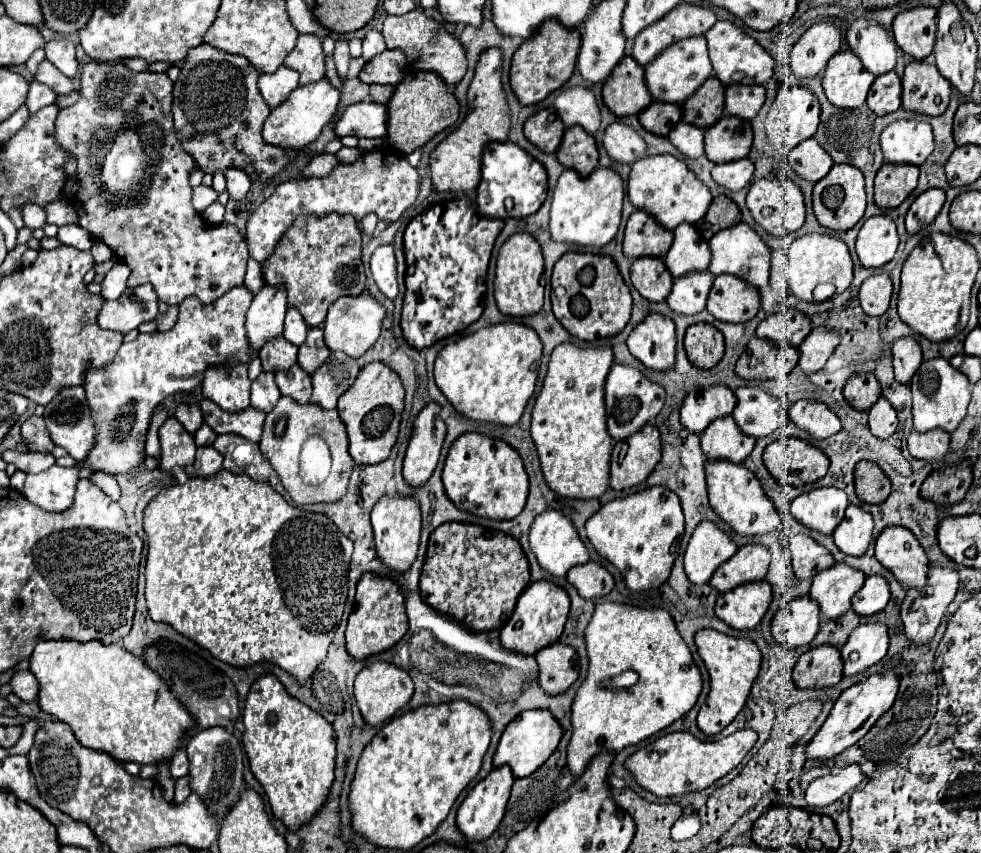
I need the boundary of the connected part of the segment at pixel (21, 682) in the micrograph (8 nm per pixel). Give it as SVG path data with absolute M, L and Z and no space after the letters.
M18 670L18 672L14 672L14 676L10 678L8 684L12 688L12 694L16 694L20 700L24 700L24 702L36 700L38 684L36 684L36 678L32 676L32 672Z

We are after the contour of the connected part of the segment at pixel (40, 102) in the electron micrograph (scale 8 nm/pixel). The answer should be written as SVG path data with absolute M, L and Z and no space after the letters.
M40 82L30 84L30 92L28 92L28 100L26 100L26 106L28 106L30 114L34 114L40 108L44 108L48 104L54 104L54 102L56 102L56 94L54 94L52 88L48 88L46 84L40 84Z

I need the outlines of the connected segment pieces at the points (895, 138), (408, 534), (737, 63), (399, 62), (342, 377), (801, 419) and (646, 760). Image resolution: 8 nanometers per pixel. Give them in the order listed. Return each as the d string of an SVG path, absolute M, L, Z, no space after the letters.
M898 120L882 132L880 146L888 164L920 166L934 150L932 128L920 120Z
M394 496L394 498L382 498L374 510L372 510L372 530L374 530L374 542L376 542L376 554L382 564L386 564L392 572L404 574L408 572L408 566L416 560L418 552L418 540L420 540L420 508L418 502L406 496Z
M718 20L708 32L706 32L706 40L708 40L708 52L710 52L710 62L714 68L714 76L718 80L722 80L724 86L732 84L732 74L740 72L744 74L746 80L750 80L750 84L766 84L772 78L772 66L774 60L770 58L770 54L760 48L756 44L754 38L750 38L748 34L744 34L738 26L734 26L732 22L724 22Z
M384 50L380 56L374 56L370 62L366 62L358 78L366 84L398 84L404 78L404 68L404 52Z
M332 352L330 358L316 368L312 374L312 402L322 408L336 408L336 400L342 392L346 392L356 380L360 366L356 358L346 356L344 352Z
M798 400L790 410L790 420L800 428L806 430L810 436L824 440L840 432L842 424L834 412L822 402L812 400Z
M738 730L714 742L700 742L688 732L674 732L636 750L632 756L626 758L624 768L632 774L638 786L642 786L658 798L682 796L704 790L722 776L726 776L730 770L734 770L750 752L756 738L758 736L754 730Z

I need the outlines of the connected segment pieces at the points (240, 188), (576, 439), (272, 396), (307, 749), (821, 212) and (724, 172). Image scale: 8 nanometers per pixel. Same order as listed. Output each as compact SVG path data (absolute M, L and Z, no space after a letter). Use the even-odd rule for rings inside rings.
M230 168L226 172L226 192L230 194L230 200L244 200L250 190L250 178L244 170Z
M560 344L554 348L544 384L532 410L532 440L548 488L560 498L590 500L608 490L610 452L614 440L606 430L604 382L612 368L610 348L578 348Z
M262 372L254 382L252 382L252 406L262 410L262 412L270 412L278 398L280 398L280 390L274 382L274 374L272 372Z
M272 674L260 676L248 692L246 706L242 712L244 720L244 748L250 760L250 768L258 782L264 786L268 794L268 802L272 806L272 812L276 818L280 818L286 828L300 828L306 824L318 808L324 804L324 798L328 796L328 790L334 782L334 756L336 756L336 736L332 730L332 724L324 720L318 712L304 706L304 702L296 700L294 696L288 696L280 680L276 680Z
M834 164L832 170L814 184L814 214L824 228L830 230L850 230L866 210L864 176L858 168L850 164ZM828 186L842 186L844 202L838 210L828 210L822 204L822 192Z
M742 158L730 164L716 164L712 168L712 178L718 186L730 192L736 192L736 190L742 190L750 182L752 172L754 172L754 164L748 158Z

